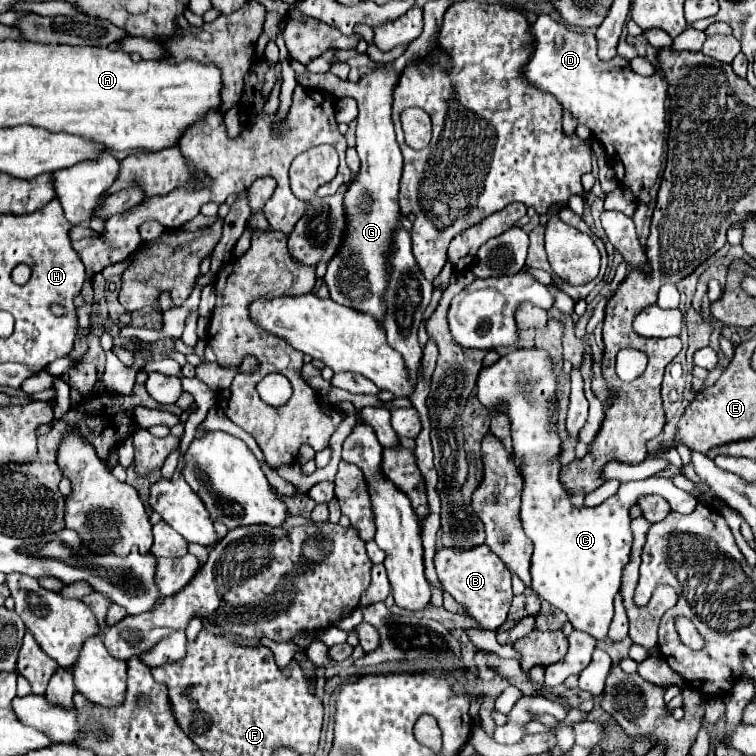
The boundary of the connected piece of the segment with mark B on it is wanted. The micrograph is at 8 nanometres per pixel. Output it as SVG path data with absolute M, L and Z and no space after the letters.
M477 545L471 549L443 547L435 553L435 569L443 589L449 591L453 599L465 609L465 613L481 627L497 629L507 619L513 599L511 573L509 567L487 545Z

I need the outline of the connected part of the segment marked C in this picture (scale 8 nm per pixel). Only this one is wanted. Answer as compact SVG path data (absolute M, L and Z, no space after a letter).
M521 349L519 353L513 351L499 361L495 361L489 367L483 367L477 377L477 399L489 407L499 401L505 401L507 413L511 415L511 433L513 433L513 451L517 455L517 467L523 473L525 487L523 487L523 503L521 503L521 523L527 533L527 537L533 541L533 557L531 557L531 589L545 601L549 601L553 607L567 613L569 621L575 629L581 629L595 639L603 641L607 637L609 625L614 615L614 599L621 587L621 575L623 567L629 563L631 553L631 517L629 509L637 503L641 495L661 495L670 505L673 511L689 514L695 509L697 499L687 491L677 489L667 477L647 477L641 481L629 481L619 487L619 491L603 501L597 507L583 507L575 509L569 501L567 491L559 483L559 453L561 453L561 441L555 429L557 417L549 421L549 415L545 413L545 405L541 405L541 397L553 397L555 399L555 375L551 373L551 363L545 351L539 349Z

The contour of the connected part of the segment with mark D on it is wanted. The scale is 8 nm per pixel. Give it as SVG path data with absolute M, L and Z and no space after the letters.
M539 15L539 17L537 17L537 21L529 25L529 35L531 35L531 39L533 39L533 53L529 55L529 61L521 67L521 75L525 77L525 81L527 81L529 85L537 87L539 91L551 93L551 95L553 95L553 97L561 103L563 111L569 111L577 123L587 125L587 127L591 129L593 137L595 137L597 141L601 141L601 143L603 143L603 147L605 147L605 151L609 153L611 167L613 167L613 171L615 171L615 175L617 175L619 183L627 185L627 187L629 187L635 195L639 193L639 189L641 189L641 187L647 187L647 189L649 189L649 187L655 183L655 179L657 179L657 175L659 175L659 171L661 171L663 133L665 133L665 97L667 97L667 83L665 83L665 79L663 79L663 77L659 77L659 75L651 75L651 77L637 75L637 73L629 67L629 61L627 61L627 59L623 59L623 57L619 57L619 55L617 55L613 61L609 61L609 63L607 63L607 61L601 61L601 59L597 57L597 39L595 39L595 35L593 35L593 33L589 33L589 31L581 33L581 31L567 29L563 23L555 23L555 21L553 21L551 17L547 17L547 15Z

